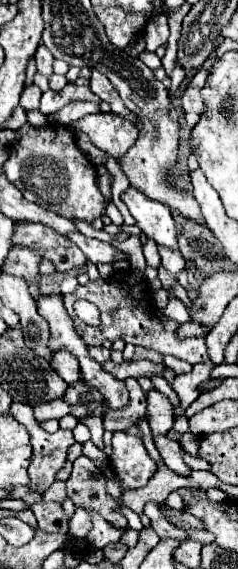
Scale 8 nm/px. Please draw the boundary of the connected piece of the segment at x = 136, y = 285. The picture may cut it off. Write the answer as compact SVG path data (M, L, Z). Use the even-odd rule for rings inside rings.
M130 269L122 271L122 273L124 275L120 275L120 277L112 275L108 279L98 279L94 283L90 283L90 285L78 285L78 289L72 295L64 295L62 297L70 317L74 319L74 329L84 339L84 343L88 343L88 345L102 345L106 339L108 341L124 339L126 343L132 343L132 345L142 345L146 349L154 349L154 351L160 351L164 355L174 355L174 357L178 357L182 361L188 361L190 365L208 361L208 351L206 351L204 337L188 337L188 339L180 341L176 337L176 331L178 331L180 323L168 319L162 309L156 309L154 299L152 299L152 291L150 291L150 285L146 283L146 279L138 277ZM78 299L86 299L86 301L94 303L100 309L102 321L100 321L98 327L90 327L90 325L86 325L84 321L80 321L74 315L72 305ZM146 301L148 301L148 305L144 305Z

